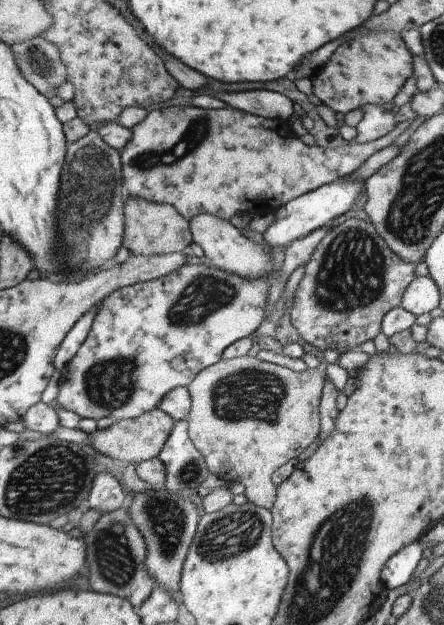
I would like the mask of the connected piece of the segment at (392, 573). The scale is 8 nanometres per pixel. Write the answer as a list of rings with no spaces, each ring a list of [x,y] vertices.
[[[416,541],[399,548],[398,552],[388,559],[384,568],[381,568],[381,579],[384,581],[386,590],[398,588],[410,581],[418,562],[423,558],[422,551],[422,543]]]

